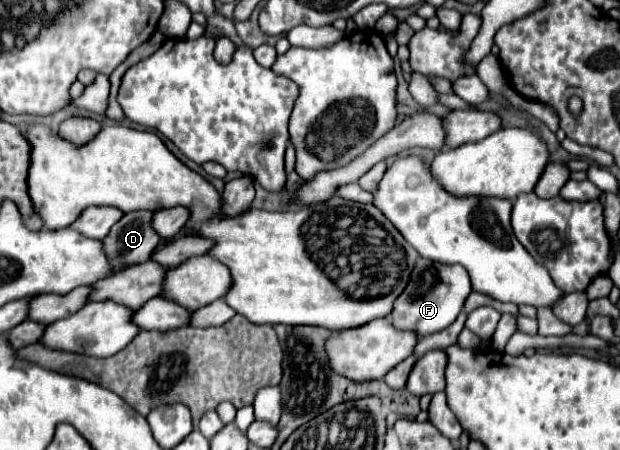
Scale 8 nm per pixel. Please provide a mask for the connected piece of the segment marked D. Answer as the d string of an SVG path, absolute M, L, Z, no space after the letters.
M154 211L126 213L102 241L114 271L122 271L150 259L150 253L160 243L160 237L152 227L152 215Z

